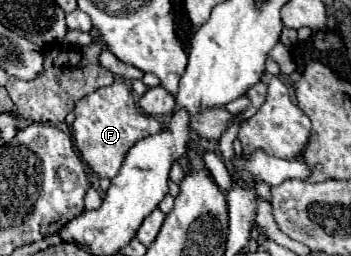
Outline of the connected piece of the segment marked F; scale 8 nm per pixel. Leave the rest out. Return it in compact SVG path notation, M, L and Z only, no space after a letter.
M118 76L110 86L102 86L96 92L78 100L74 106L74 114L76 120L72 124L72 132L74 132L76 148L80 150L82 158L92 168L92 172L96 176L106 176L106 178L114 178L120 172L126 152L130 152L130 148L138 140L146 136L154 136L164 130L164 124L158 118L144 114L136 106L130 88Z

